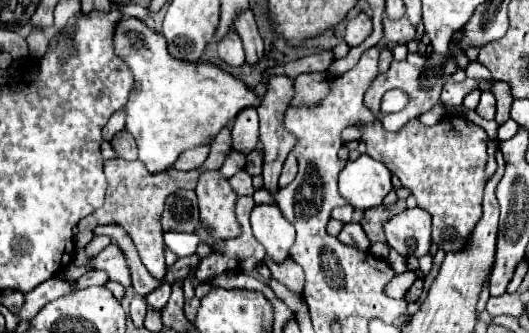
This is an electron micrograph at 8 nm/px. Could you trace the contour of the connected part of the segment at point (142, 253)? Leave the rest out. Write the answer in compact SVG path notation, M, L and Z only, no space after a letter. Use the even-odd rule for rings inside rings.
M223 128L217 134L217 138L213 140L211 152L209 152L209 158L205 160L205 164L201 168L193 168L191 172L177 172L177 170L169 168L169 170L159 172L159 174L149 174L139 160L135 160L135 162L127 162L121 158L107 160L105 162L105 176L107 176L107 194L109 196L99 210L95 210L93 214L85 216L85 220L79 222L79 230L93 230L98 225L115 224L115 222L121 224L127 230L127 234L133 238L137 252L139 252L139 258L145 264L145 268L151 272L151 276L161 280L161 276L165 272L161 212L163 212L163 204L165 204L167 196L180 189L194 190L199 174L205 170L219 170L231 152L233 152L231 130Z

